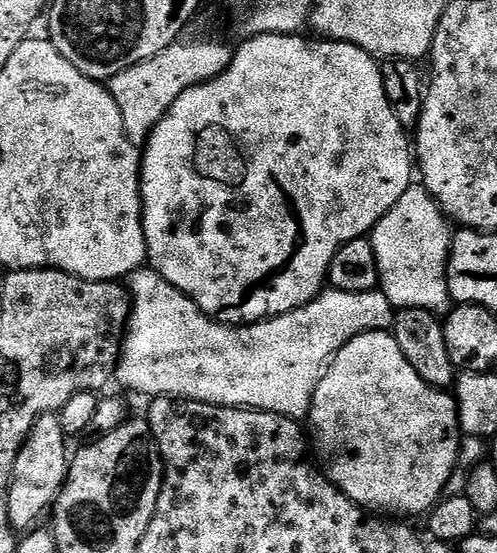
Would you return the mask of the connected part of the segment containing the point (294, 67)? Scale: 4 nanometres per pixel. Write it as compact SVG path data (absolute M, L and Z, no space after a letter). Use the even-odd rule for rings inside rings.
M259 33L247 36L247 41L239 49L235 48L233 50L230 65L221 75L214 77L211 81L205 81L203 85L186 89L184 95L180 95L180 99L176 99L176 103L172 103L172 107L164 115L164 119L160 119L160 123L151 131L150 138L145 143L144 152L141 154L142 226L144 227L144 235L146 236L146 252L149 264L160 276L168 279L174 287L184 291L210 317L213 317L216 321L221 321L224 325L233 325L235 327L240 325L255 325L258 321L268 321L272 317L291 313L300 307L304 307L310 301L315 301L318 298L318 294L323 292L324 286L327 284L330 264L336 255L336 251L340 251L340 247L344 247L344 243L352 243L352 239L360 239L373 233L376 225L384 219L384 215L388 215L388 211L392 211L392 207L396 207L396 203L400 200L400 195L404 195L404 191L410 189L416 177L416 157L412 152L411 138L410 141L406 138L409 137L407 129L400 125L400 121L393 113L393 107L390 104L388 95L385 94L384 79L382 78L382 71L376 58L368 55L368 51L364 51L352 43L329 39L313 39L314 41L309 41L308 38L302 36L306 35Z

